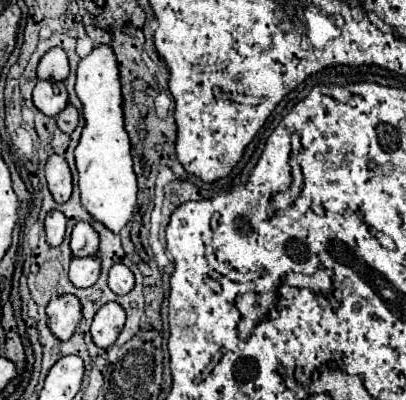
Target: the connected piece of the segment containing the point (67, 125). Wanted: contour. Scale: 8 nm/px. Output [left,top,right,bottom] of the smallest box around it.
[57,104,79,134]

